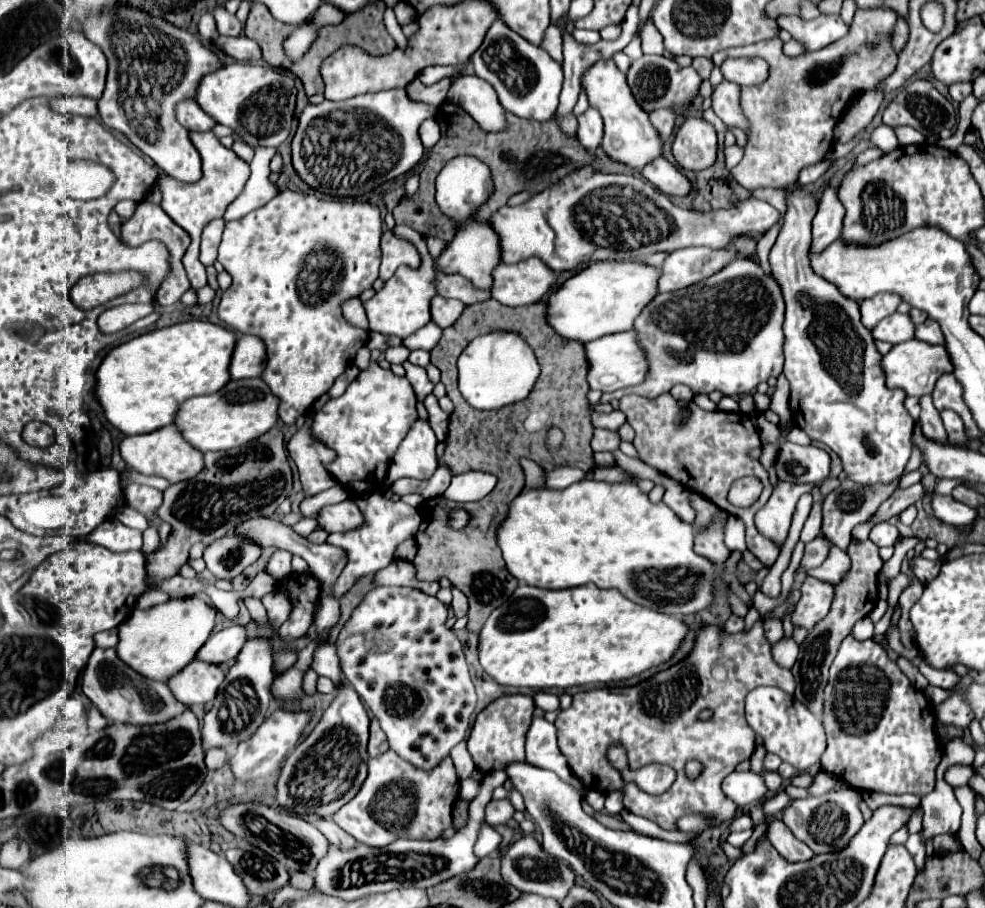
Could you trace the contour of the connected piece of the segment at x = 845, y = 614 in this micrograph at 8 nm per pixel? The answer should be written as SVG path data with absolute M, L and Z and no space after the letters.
M852 539L846 553L850 557L852 567L842 577L842 581L836 585L836 595L834 595L830 613L824 619L820 619L818 625L814 625L808 631L808 637L802 641L800 655L792 667L792 675L796 679L794 697L800 703L806 703L806 707L818 717L822 717L822 701L824 701L824 687L828 683L828 669L836 657L836 651L838 651L842 639L848 637L854 623L862 617L868 617L868 613L876 605L876 575L878 575L878 569L882 567L878 547L874 547L874 543L870 543L870 539L866 539L866 541Z

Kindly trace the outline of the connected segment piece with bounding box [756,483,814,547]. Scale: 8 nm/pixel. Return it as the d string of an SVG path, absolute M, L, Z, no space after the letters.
M778 483L770 501L756 513L758 531L772 539L778 547L784 545L788 537L788 529L792 523L792 515L800 495L812 491L814 485L794 485L794 483Z

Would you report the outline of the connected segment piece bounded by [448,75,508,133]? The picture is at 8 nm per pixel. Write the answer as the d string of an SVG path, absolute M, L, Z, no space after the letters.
M476 75L458 77L450 91L448 99L462 105L462 109L480 125L486 133L498 133L508 127L504 117L504 107L498 101L494 87Z

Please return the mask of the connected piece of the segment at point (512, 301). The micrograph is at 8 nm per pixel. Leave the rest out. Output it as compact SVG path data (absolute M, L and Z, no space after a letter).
M524 259L514 265L500 263L492 271L492 299L506 307L522 307L540 301L554 285L556 275L540 259Z

